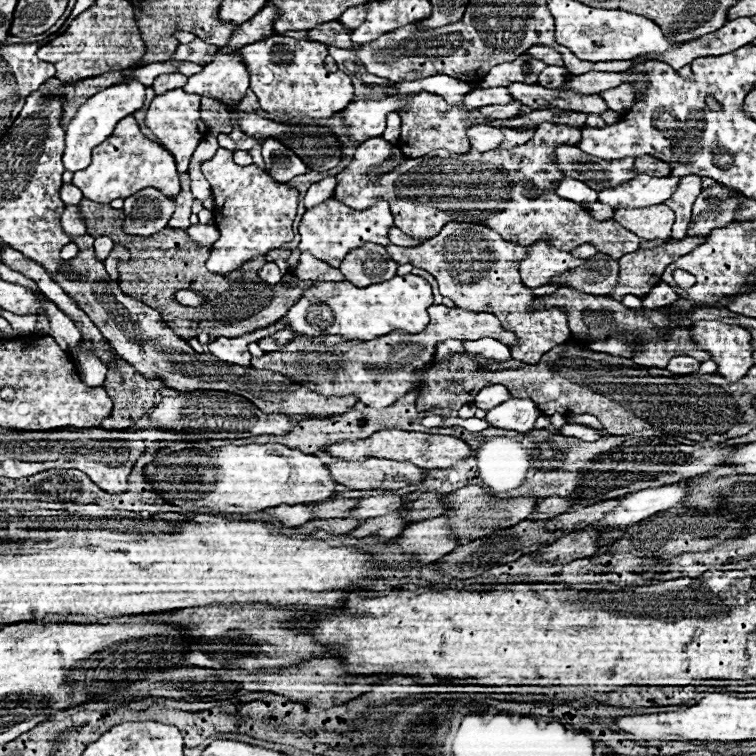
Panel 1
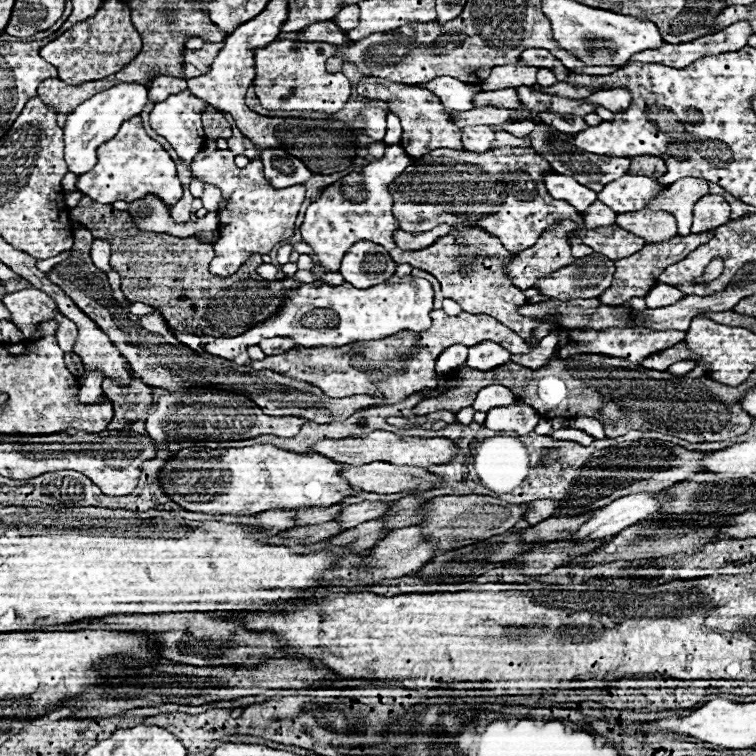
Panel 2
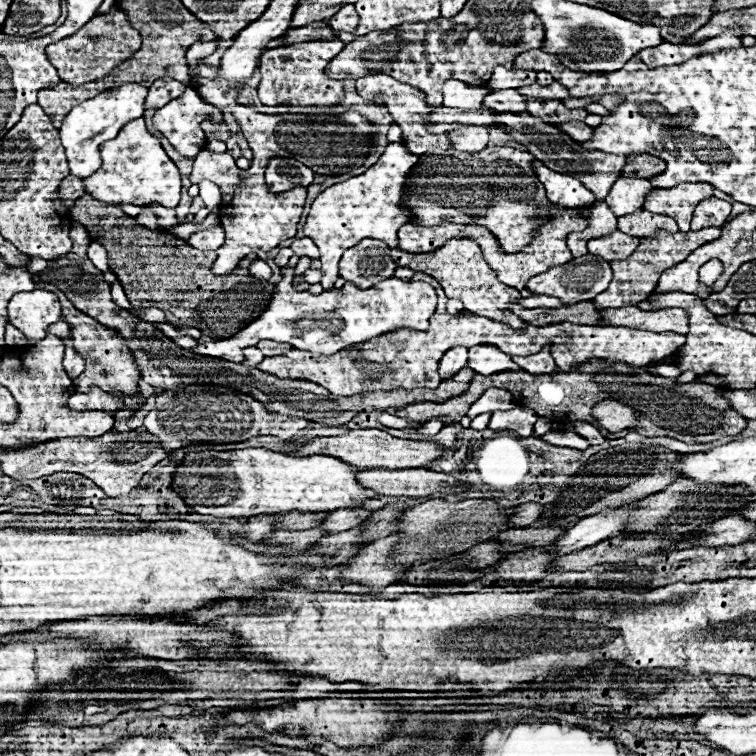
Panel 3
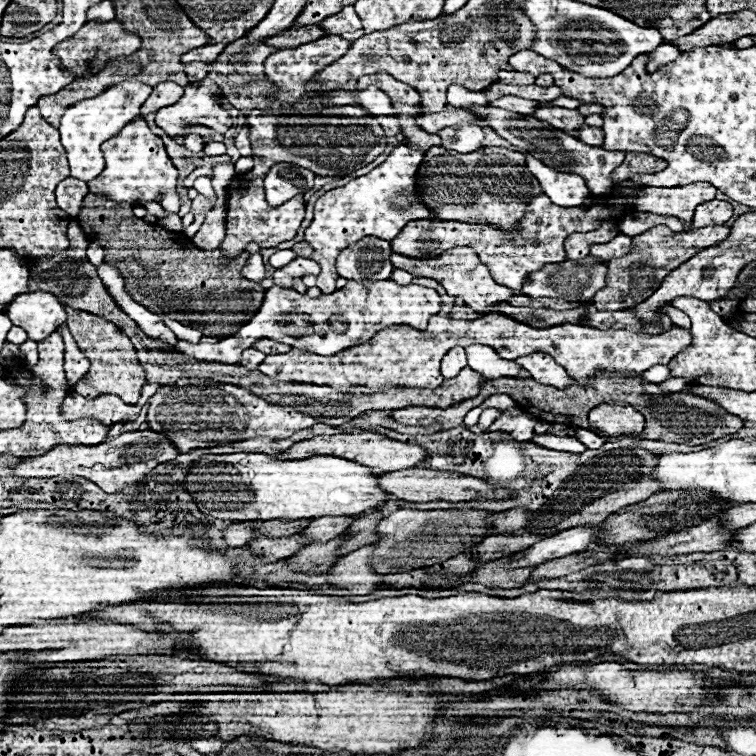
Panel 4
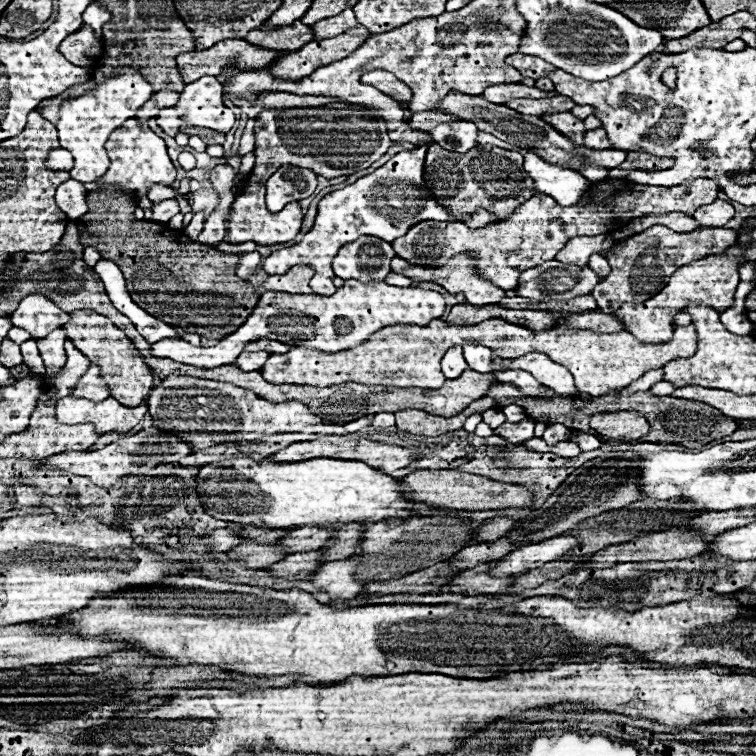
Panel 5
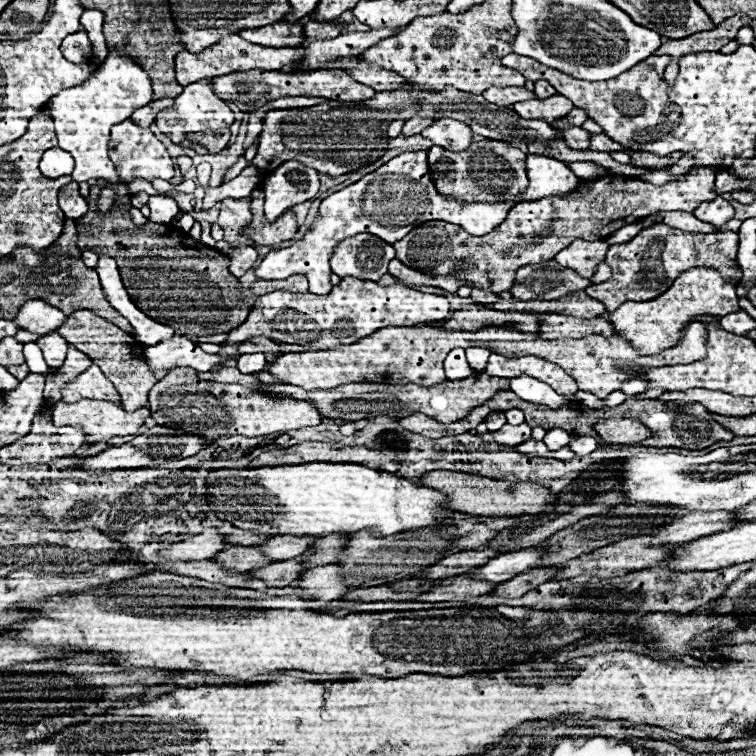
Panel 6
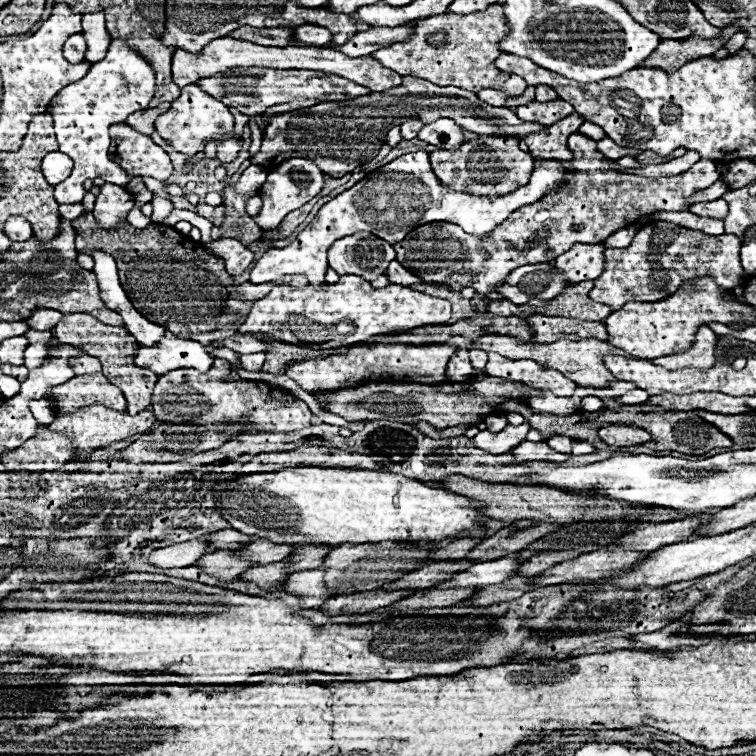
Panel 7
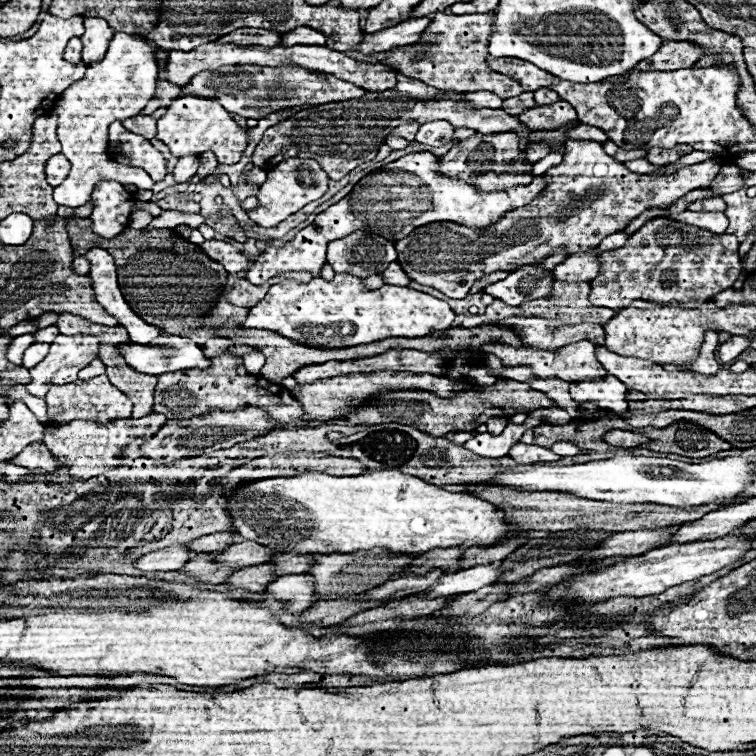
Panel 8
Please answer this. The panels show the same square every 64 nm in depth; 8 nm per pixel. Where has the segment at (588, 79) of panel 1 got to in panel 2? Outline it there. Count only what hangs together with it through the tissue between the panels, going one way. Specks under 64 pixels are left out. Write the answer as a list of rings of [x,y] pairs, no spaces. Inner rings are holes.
[[[558,82],[558,84],[554,84],[554,86],[546,86],[546,88],[542,88],[540,84],[534,84],[532,90],[546,90],[548,94],[562,96],[562,98],[574,98],[574,100],[580,100],[580,98],[586,98],[586,96],[592,94],[588,88],[580,88],[580,90],[578,90],[578,88],[574,88],[572,84],[564,84],[564,82]]]

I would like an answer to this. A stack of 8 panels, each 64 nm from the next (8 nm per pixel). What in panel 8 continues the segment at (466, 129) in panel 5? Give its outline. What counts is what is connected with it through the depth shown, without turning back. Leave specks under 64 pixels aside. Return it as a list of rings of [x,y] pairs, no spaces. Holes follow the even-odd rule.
[[[434,120],[426,122],[416,132],[416,142],[428,144],[428,146],[444,146],[454,138],[454,128],[448,122]]]

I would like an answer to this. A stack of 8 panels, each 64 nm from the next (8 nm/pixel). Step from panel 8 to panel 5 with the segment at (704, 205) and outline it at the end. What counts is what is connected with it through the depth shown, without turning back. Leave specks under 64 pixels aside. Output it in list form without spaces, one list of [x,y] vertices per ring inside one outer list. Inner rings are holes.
[[[716,198],[712,204],[700,206],[693,214],[693,218],[696,218],[696,222],[700,222],[702,226],[724,226],[732,216],[734,216],[732,204],[720,198]]]

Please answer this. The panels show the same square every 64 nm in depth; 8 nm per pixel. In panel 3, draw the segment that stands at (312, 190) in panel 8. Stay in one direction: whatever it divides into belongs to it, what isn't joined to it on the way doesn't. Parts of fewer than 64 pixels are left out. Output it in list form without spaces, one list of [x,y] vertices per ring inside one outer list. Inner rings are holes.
[[[272,158],[266,168],[266,186],[270,194],[284,194],[294,186],[310,186],[314,180],[314,172],[292,160],[292,158]]]

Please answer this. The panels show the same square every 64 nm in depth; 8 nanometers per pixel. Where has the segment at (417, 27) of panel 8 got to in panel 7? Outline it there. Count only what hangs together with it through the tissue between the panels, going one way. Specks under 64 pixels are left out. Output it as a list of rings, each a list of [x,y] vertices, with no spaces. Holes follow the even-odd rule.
[[[410,22],[406,26],[396,26],[394,30],[386,30],[386,26],[378,30],[370,28],[366,32],[358,32],[342,46],[334,46],[334,50],[340,50],[352,58],[370,56],[374,54],[374,50],[380,50],[382,46],[390,46],[390,42],[404,42],[406,38],[410,38],[410,34],[414,32],[414,26],[416,22]]]

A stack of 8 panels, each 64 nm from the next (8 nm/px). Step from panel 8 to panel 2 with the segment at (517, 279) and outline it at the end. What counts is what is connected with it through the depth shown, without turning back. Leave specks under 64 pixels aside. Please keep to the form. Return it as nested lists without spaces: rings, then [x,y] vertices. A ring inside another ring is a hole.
[[[590,254],[584,258],[576,258],[574,264],[556,270],[554,274],[548,274],[546,278],[538,278],[538,282],[534,282],[534,288],[538,288],[544,296],[550,298],[558,298],[558,300],[566,300],[566,298],[598,298],[604,290],[610,288],[614,278],[614,262],[608,260],[602,254]]]

